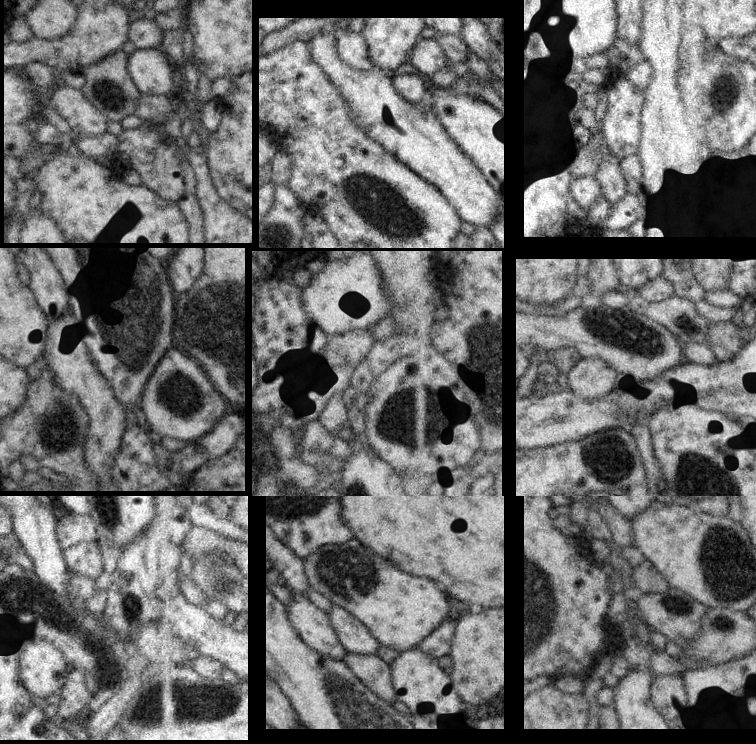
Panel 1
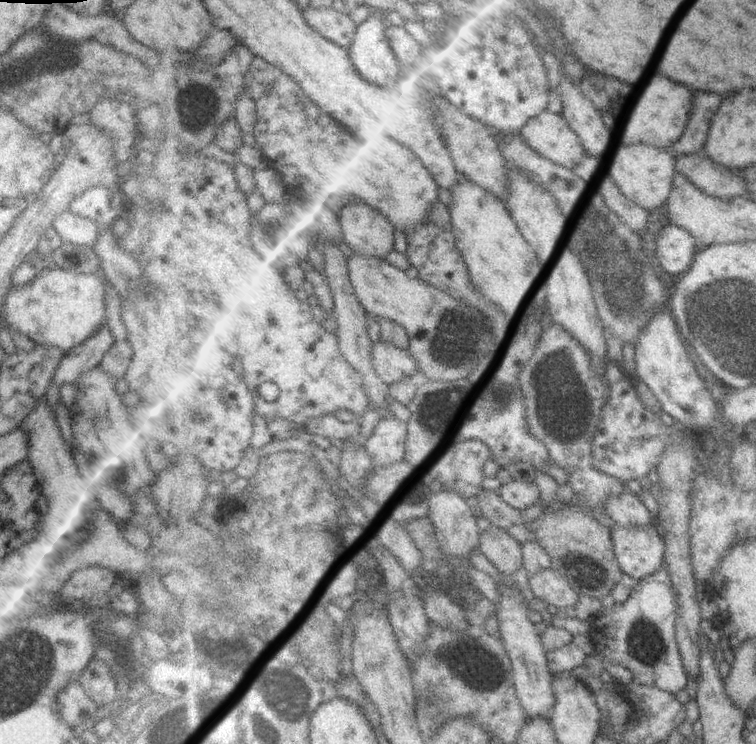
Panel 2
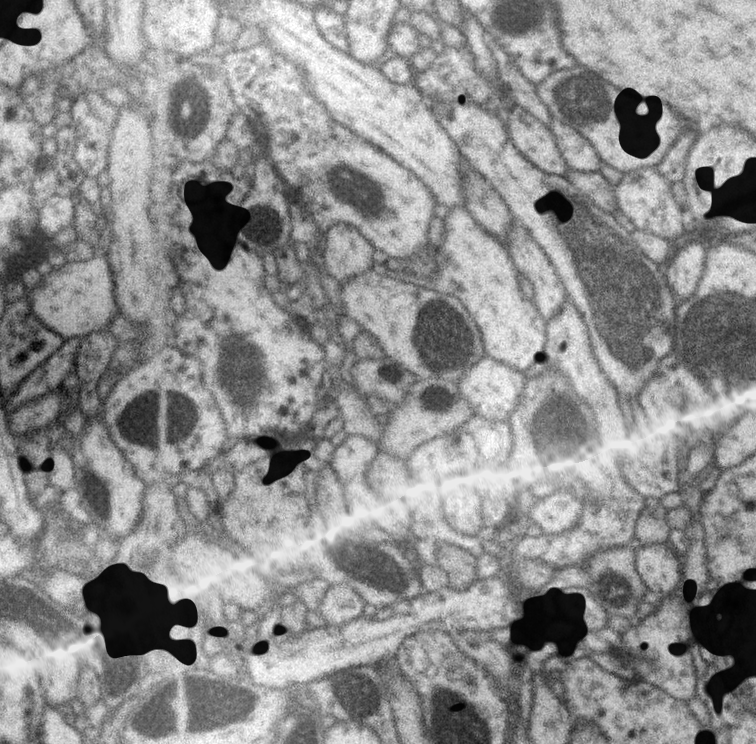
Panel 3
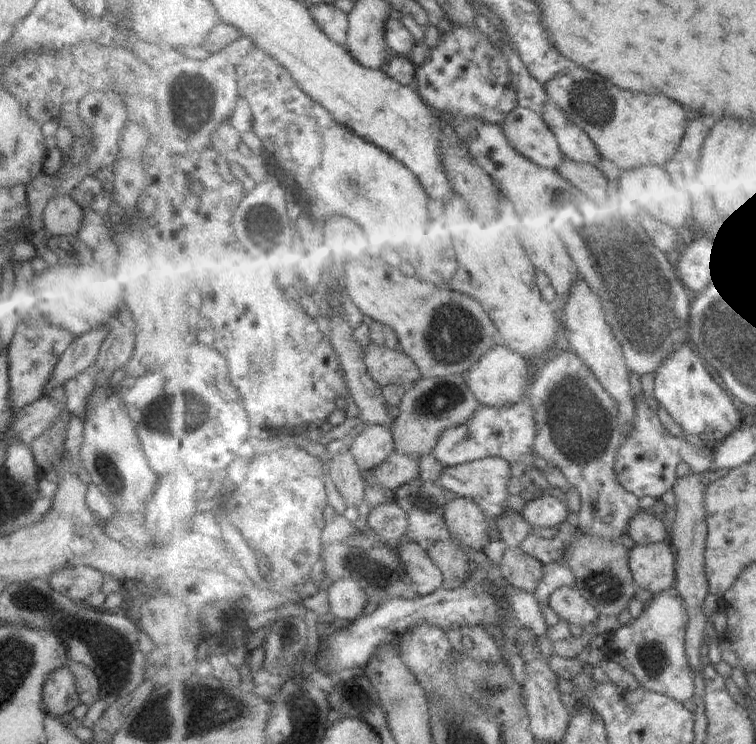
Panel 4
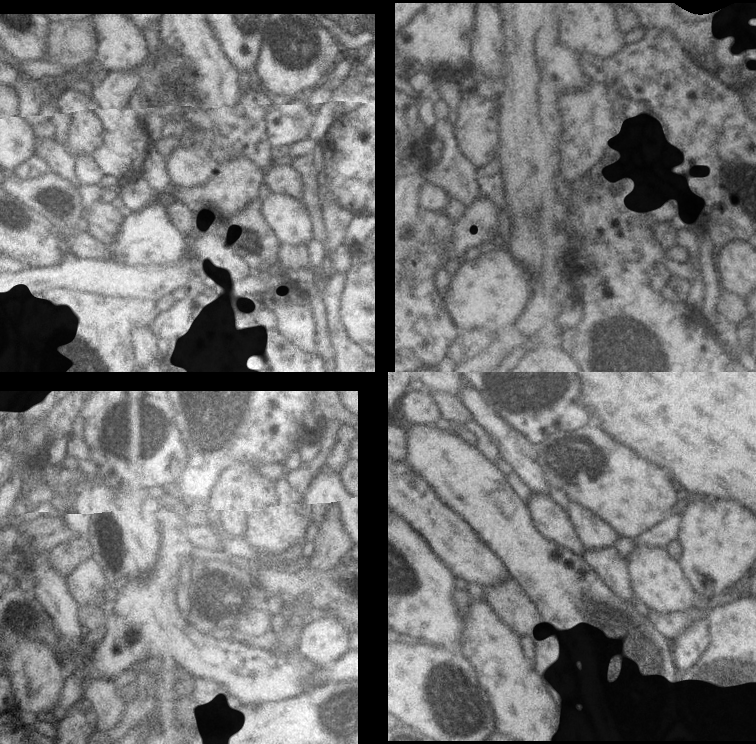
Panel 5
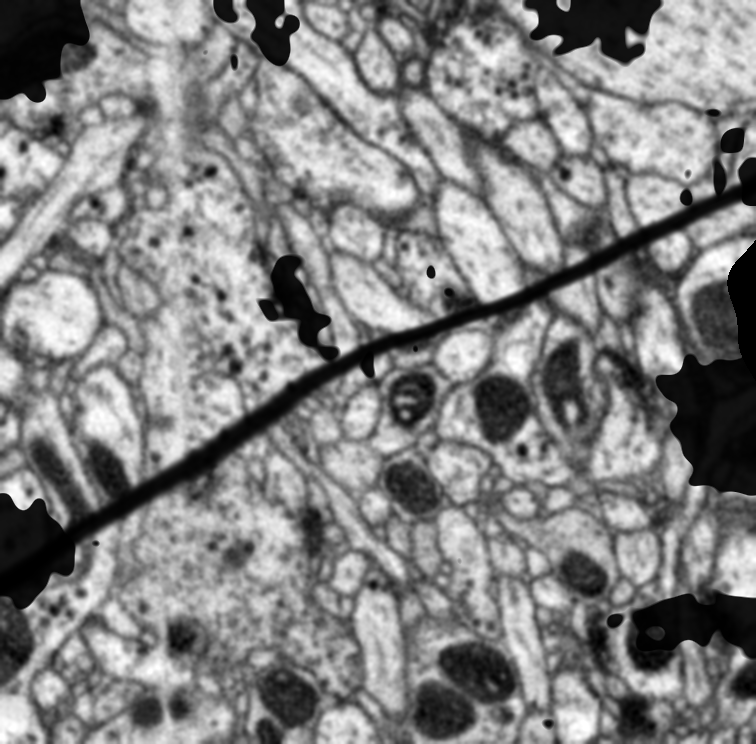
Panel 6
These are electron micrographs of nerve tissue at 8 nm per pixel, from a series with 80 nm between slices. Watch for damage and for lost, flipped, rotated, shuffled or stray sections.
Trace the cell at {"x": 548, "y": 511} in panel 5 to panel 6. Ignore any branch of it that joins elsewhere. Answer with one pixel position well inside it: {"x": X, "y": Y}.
{"x": 534, "y": 145}

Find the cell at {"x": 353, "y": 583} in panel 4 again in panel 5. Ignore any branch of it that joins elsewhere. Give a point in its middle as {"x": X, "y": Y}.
{"x": 323, "y": 642}

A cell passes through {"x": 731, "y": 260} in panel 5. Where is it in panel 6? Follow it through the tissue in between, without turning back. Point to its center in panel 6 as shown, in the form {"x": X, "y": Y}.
{"x": 356, "y": 231}

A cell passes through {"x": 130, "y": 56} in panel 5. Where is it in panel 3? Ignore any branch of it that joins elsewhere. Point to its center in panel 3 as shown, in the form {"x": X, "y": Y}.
{"x": 494, "y": 388}

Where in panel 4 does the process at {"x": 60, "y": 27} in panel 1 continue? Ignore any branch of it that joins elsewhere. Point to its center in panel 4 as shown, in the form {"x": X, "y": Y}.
{"x": 548, "y": 511}

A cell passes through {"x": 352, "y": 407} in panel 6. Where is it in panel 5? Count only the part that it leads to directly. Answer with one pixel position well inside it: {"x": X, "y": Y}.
{"x": 7, "y": 140}

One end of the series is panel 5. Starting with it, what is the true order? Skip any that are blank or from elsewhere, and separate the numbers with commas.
5, 1, 3, 4, 2, 6

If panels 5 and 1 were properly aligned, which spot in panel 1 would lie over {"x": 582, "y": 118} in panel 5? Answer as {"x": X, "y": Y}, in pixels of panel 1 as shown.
{"x": 728, "y": 104}

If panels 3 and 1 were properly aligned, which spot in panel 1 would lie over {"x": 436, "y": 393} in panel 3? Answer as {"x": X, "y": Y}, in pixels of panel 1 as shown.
{"x": 717, "y": 623}

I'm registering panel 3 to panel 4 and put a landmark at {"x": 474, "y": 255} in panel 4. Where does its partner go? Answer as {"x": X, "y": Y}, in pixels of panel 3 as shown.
{"x": 457, "y": 262}

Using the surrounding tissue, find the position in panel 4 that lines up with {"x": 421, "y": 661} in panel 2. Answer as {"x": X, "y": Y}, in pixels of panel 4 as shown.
{"x": 435, "y": 675}

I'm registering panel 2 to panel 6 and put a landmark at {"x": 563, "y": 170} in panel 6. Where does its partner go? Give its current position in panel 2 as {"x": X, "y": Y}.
{"x": 578, "y": 161}

